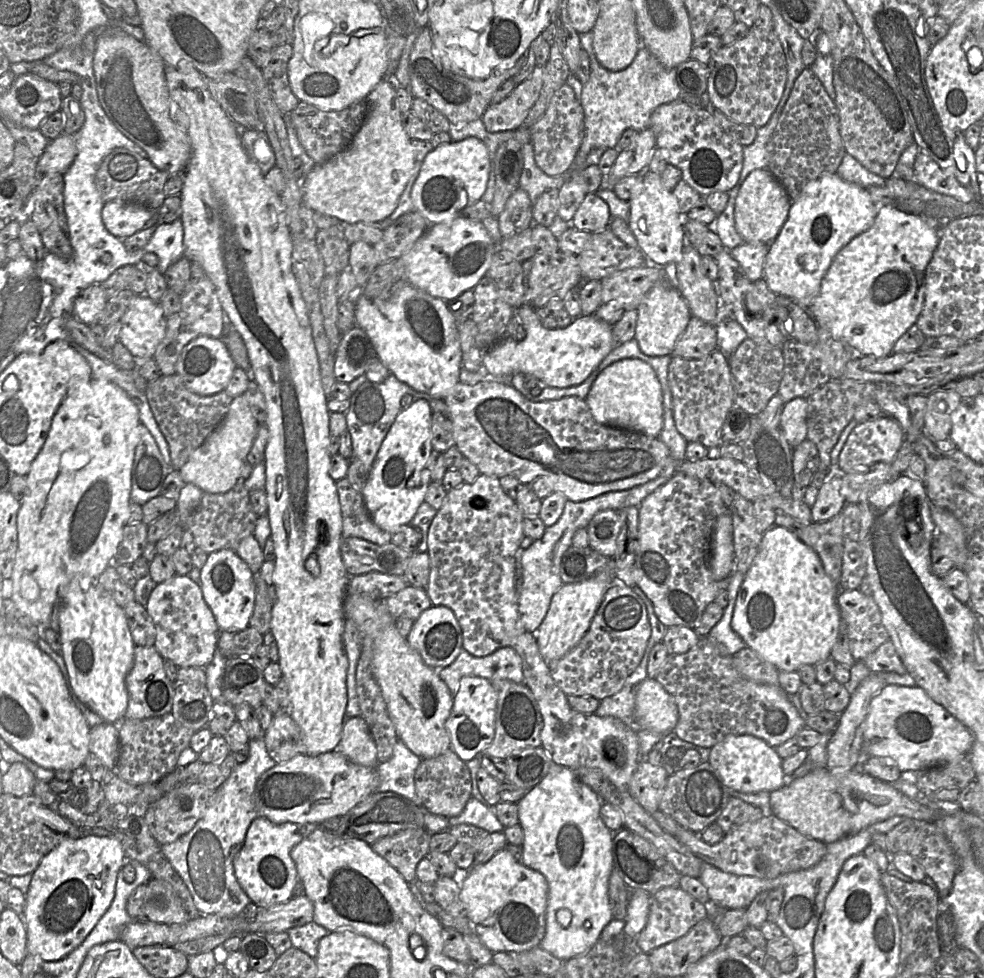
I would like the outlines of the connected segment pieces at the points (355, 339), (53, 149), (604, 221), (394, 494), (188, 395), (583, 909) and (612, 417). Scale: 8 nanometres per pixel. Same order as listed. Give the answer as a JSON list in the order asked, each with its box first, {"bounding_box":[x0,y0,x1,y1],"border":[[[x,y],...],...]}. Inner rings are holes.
[{"bounding_box":[334,326,379,384],"border":[[[354,326],[340,338],[335,351],[334,375],[337,382],[349,384],[365,374],[368,366],[379,360],[367,333]]]},{"bounding_box":[37,134,77,174],"border":[[[61,134],[50,140],[38,160],[37,171],[41,174],[57,172],[64,174],[73,163],[77,154],[74,135]]]},{"bounding_box":[570,193,611,233],"border":[[[587,193],[570,226],[594,233],[608,228],[611,218],[608,204],[595,193]]]},{"bounding_box":[362,399,433,534],"border":[[[416,399],[409,408],[402,410],[396,417],[384,438],[369,472],[368,480],[362,490],[366,508],[381,529],[394,534],[401,526],[409,525],[419,506],[425,501],[425,495],[431,483],[433,446],[431,443],[432,409],[425,399]]]},{"bounding_box":[146,373,234,470],"border":[[[176,373],[161,375],[148,382],[146,395],[159,429],[168,443],[170,464],[174,470],[179,470],[191,453],[217,428],[234,398],[226,390],[209,396],[198,395],[189,390]]]},{"bounding_box":[517,763,613,961],"border":[[[556,763],[551,766],[547,775],[538,784],[532,787],[517,803],[519,814],[518,824],[522,827],[524,832],[524,840],[522,843],[523,856],[521,863],[543,874],[549,885],[546,910],[546,931],[539,946],[562,961],[567,961],[588,951],[600,939],[600,935],[604,927],[613,920],[608,899],[608,882],[613,869],[613,832],[607,828],[600,816],[601,803],[602,801],[600,797],[588,785],[580,781],[573,769]]]},{"bounding_box":[585,359,663,437],"border":[[[623,359],[606,367],[595,379],[585,401],[596,422],[658,437],[663,427],[662,392],[659,380],[646,362]]]}]

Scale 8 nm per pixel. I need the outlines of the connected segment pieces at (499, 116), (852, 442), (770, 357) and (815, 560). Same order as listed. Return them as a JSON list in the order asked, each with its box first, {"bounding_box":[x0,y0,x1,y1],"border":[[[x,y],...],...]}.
[{"bounding_box":[481,67,543,132],"border":[[[537,67],[523,82],[501,102],[490,104],[481,120],[488,132],[504,132],[519,129],[539,97],[543,84],[543,67]]]},{"bounding_box":[838,414,905,474],"border":[[[884,414],[872,420],[858,423],[847,437],[839,454],[838,465],[841,474],[859,472],[879,462],[892,464],[904,439],[905,431],[900,424]]]},{"bounding_box":[728,338,784,416],"border":[[[747,338],[729,355],[728,360],[732,374],[734,406],[740,407],[750,416],[758,415],[779,389],[784,368],[782,349],[757,344]]]},{"bounding_box":[732,525,840,671],"border":[[[774,525],[762,535],[759,550],[744,575],[732,620],[732,629],[746,646],[778,670],[798,671],[804,665],[827,660],[840,632],[840,610],[837,604],[838,586],[827,575],[818,554],[788,529]]]}]

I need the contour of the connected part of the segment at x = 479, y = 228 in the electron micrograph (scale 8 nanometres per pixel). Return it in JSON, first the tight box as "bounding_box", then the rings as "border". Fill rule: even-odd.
{"bounding_box":[401,216,496,300],"border":[[[458,216],[448,223],[433,224],[401,257],[406,281],[431,297],[452,300],[472,290],[486,275],[496,249],[482,222]]]}

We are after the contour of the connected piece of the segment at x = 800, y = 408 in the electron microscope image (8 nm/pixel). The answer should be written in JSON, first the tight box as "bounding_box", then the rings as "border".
{"bounding_box":[779,397,807,449],"border":[[[796,397],[785,403],[781,413],[779,429],[793,449],[807,439],[807,408],[806,399]]]}

